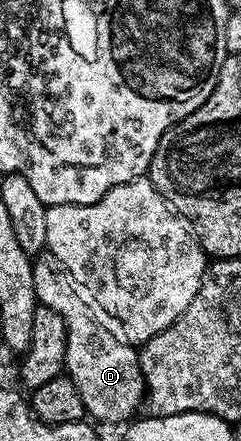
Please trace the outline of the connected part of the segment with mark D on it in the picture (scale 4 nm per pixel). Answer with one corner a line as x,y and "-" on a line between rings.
47,252
37,253
34,266
39,271
36,275
36,296
39,305
51,306
53,310
57,310
66,324
64,370
78,388
85,411
89,415
93,414
97,423
127,423
137,413
135,410
139,406
141,409
146,398
137,347
127,346
109,327
112,325
109,315
103,313
91,298
82,296
75,285
64,281
65,283
58,283
52,290
52,274
48,270
60,266
58,256

